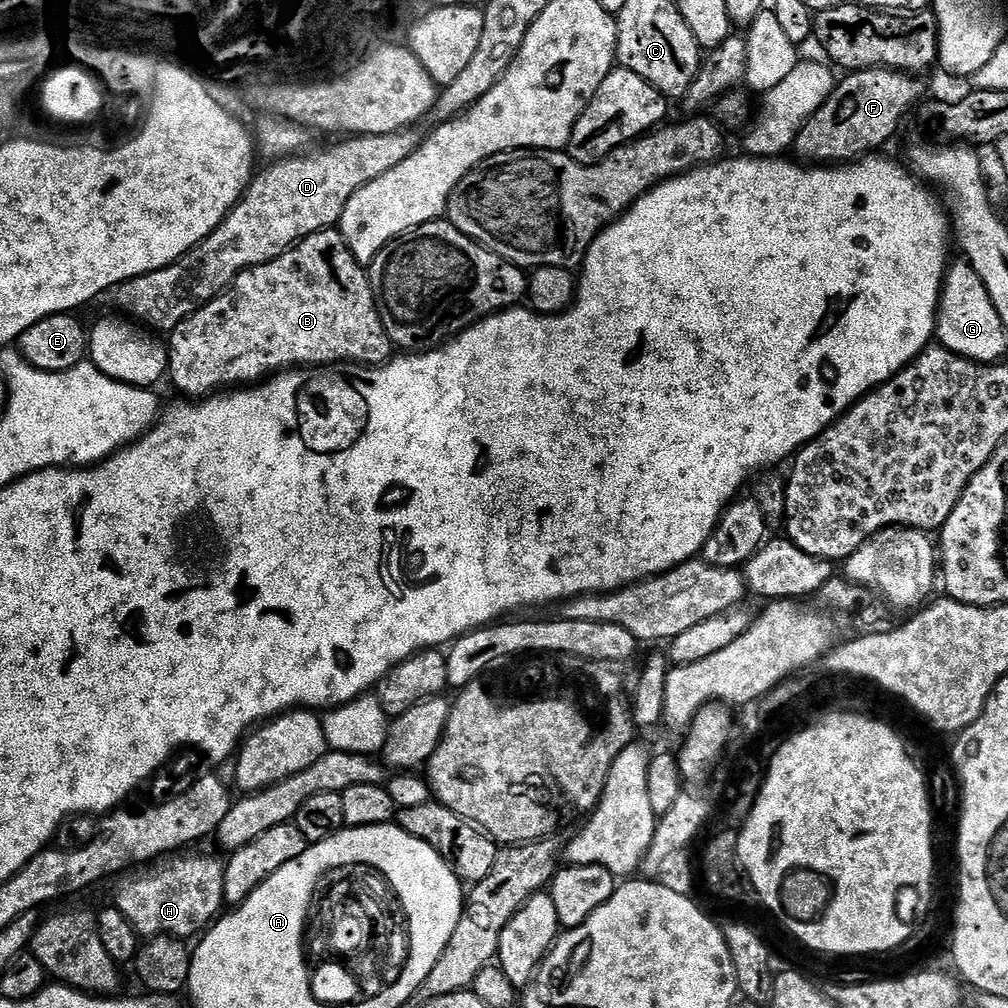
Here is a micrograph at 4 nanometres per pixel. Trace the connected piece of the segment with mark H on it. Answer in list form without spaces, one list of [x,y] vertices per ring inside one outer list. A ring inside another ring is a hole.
[[[196,850],[189,851],[187,854],[173,854],[167,858],[161,859],[155,866],[149,867],[147,871],[145,871],[149,871],[145,876],[136,876],[140,874],[125,875],[123,879],[119,881],[121,884],[116,888],[114,907],[118,910],[122,910],[122,914],[126,914],[126,918],[130,918],[130,926],[134,926],[134,930],[142,938],[151,938],[153,936],[174,936],[177,938],[189,938],[188,936],[193,936],[193,938],[199,937],[201,933],[203,933],[205,929],[207,929],[209,925],[221,915],[222,909],[225,907],[224,865],[225,861],[223,859],[219,860],[216,856],[199,856],[199,854],[196,853]]]

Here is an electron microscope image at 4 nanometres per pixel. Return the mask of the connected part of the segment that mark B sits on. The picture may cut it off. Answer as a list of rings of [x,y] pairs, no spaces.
[[[335,227],[324,228],[321,232],[315,232],[310,234],[304,240],[300,241],[299,244],[294,245],[294,247],[288,252],[283,252],[282,255],[276,260],[271,260],[269,264],[259,264],[253,268],[247,268],[242,274],[236,276],[236,281],[226,289],[225,292],[220,293],[219,296],[215,296],[210,303],[203,304],[200,309],[198,309],[194,314],[190,314],[187,318],[183,320],[181,324],[173,330],[173,332],[167,337],[166,347],[168,349],[168,371],[167,375],[172,376],[172,384],[181,392],[181,397],[184,398],[207,398],[213,394],[219,393],[221,390],[227,389],[229,386],[252,386],[257,382],[263,381],[265,378],[285,370],[295,370],[297,368],[303,368],[305,366],[327,366],[329,364],[362,364],[365,366],[379,366],[388,363],[394,355],[394,345],[392,339],[386,334],[386,330],[382,326],[382,318],[380,317],[381,309],[376,303],[376,295],[372,292],[372,281],[370,279],[369,273],[366,271],[365,265],[359,264],[354,258],[354,254],[350,250],[350,246],[346,246],[344,241],[344,235],[339,232]]]

